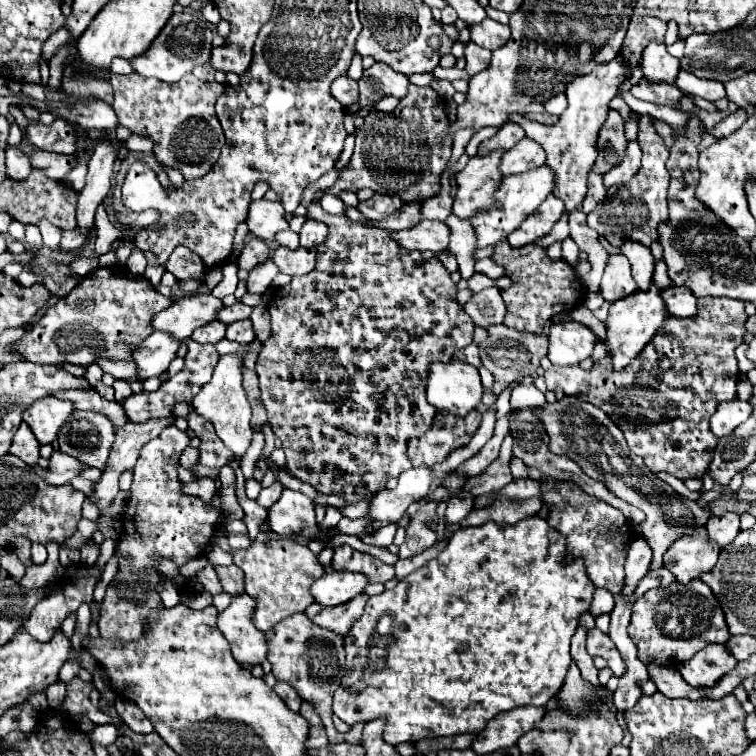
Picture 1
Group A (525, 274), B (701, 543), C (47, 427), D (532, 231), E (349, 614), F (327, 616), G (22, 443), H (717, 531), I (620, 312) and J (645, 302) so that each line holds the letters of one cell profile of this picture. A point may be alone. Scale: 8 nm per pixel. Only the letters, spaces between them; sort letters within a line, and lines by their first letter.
A
B
C
D
E F
G
H
I J

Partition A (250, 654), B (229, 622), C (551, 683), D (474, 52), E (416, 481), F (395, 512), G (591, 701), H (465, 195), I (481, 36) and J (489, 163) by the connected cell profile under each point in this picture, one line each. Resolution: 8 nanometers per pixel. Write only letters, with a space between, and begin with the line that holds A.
A B
C
D
E F
G
H J
I

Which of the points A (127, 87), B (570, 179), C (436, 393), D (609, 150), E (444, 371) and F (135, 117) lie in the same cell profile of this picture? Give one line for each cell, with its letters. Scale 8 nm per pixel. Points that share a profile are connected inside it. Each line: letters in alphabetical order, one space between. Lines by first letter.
A F
B
C E
D

